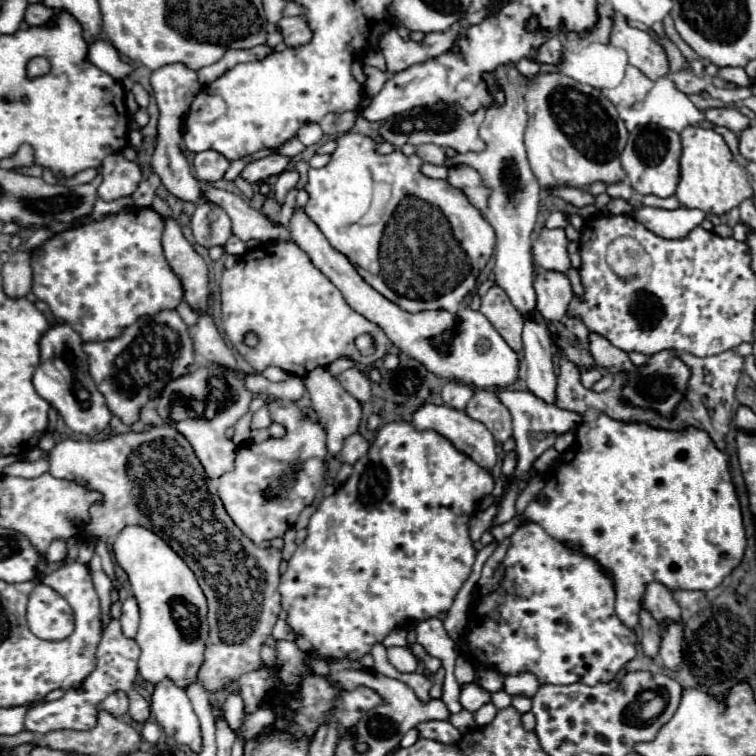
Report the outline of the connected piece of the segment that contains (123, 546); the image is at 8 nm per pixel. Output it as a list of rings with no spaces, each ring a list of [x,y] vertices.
[[[126,526],[122,534],[116,536],[112,548],[116,562],[128,574],[132,594],[140,606],[136,642],[142,654],[138,660],[138,674],[152,684],[168,678],[178,688],[198,682],[198,670],[204,664],[208,638],[208,606],[194,572],[166,542],[162,542],[162,538],[142,526]]]

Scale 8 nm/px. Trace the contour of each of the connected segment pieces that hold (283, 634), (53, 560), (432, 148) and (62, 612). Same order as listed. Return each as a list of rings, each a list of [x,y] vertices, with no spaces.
[[[278,620],[278,622],[276,622],[276,626],[274,626],[274,630],[272,630],[272,638],[274,638],[274,640],[278,640],[278,638],[294,640],[294,638],[296,638],[296,634],[292,632],[292,628],[290,628],[284,620]]]
[[[54,540],[54,542],[50,544],[50,548],[48,548],[46,560],[48,560],[50,564],[62,564],[64,558],[66,558],[66,542]]]
[[[422,144],[422,146],[418,146],[416,148],[416,154],[424,160],[424,162],[430,162],[430,164],[444,164],[444,160],[446,160],[446,154],[444,154],[444,150],[440,148],[440,146],[436,146],[436,144]]]
[[[42,582],[30,592],[26,620],[30,632],[42,640],[62,640],[74,630],[74,612],[70,604]]]

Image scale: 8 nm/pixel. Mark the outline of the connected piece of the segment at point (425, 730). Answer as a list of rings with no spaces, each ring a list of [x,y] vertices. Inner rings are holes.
[[[444,720],[422,722],[418,726],[418,730],[420,730],[422,738],[430,738],[430,740],[436,740],[436,742],[442,742],[442,744],[454,744],[459,742],[462,737],[458,729],[450,722],[444,722]]]

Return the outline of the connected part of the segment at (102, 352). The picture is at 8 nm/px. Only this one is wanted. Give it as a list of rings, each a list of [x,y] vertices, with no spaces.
[[[174,310],[144,316],[128,326],[122,336],[106,342],[86,342],[82,348],[88,354],[88,372],[106,398],[110,412],[128,426],[140,420],[140,410],[152,398],[158,398],[168,382],[192,372],[194,366],[194,344],[188,326]]]

